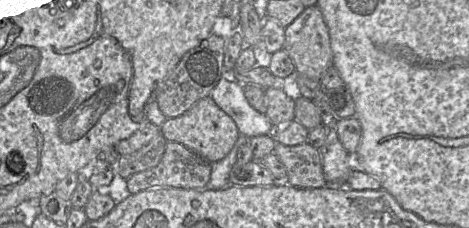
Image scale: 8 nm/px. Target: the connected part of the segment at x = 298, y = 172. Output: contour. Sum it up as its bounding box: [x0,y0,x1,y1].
[273,143,326,188]

